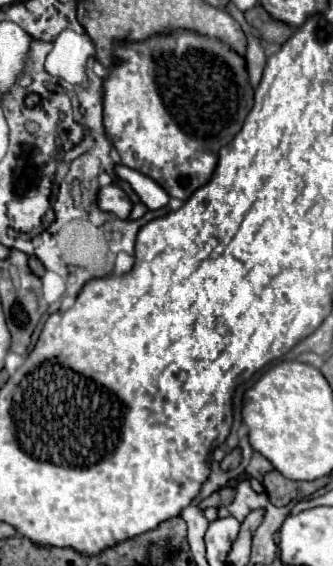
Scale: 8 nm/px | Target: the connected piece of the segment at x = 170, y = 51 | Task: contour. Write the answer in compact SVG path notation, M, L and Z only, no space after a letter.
M172 30L140 42L114 42L112 56L116 62L108 68L102 96L104 128L120 154L120 162L168 188L166 194L182 202L210 180L218 162L218 150L236 136L254 102L246 60L218 38L198 38L194 30Z

